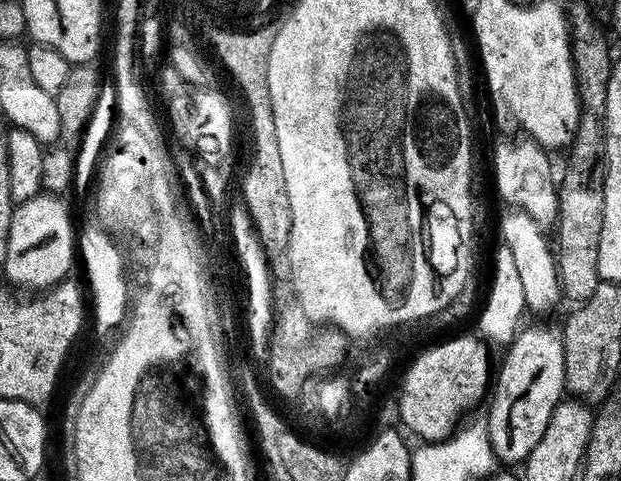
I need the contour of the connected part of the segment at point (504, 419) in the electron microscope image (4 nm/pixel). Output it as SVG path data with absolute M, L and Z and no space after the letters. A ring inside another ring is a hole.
M526 326L514 335L513 342L505 347L506 359L502 367L497 367L496 382L499 382L498 391L489 399L490 418L488 417L488 429L490 431L490 443L494 449L494 457L499 463L518 462L525 463L527 456L536 448L540 436L544 436L544 428L548 428L548 420L552 420L552 412L563 401L566 381L564 380L564 344L562 343L562 331L555 326Z

